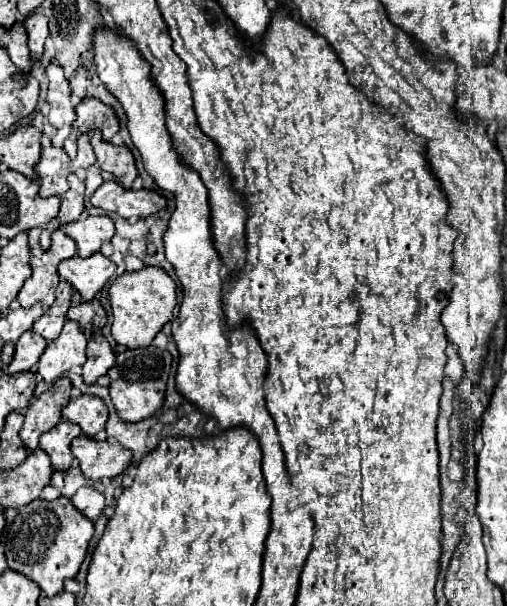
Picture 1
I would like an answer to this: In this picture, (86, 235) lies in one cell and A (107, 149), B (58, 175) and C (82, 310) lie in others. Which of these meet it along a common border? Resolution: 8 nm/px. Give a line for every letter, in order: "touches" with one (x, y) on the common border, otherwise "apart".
A: apart
B: apart
C: apart

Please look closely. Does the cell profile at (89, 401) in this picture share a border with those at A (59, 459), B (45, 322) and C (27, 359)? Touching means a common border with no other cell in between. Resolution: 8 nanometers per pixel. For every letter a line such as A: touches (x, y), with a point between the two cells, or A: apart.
A: touches (74, 423)
B: apart
C: apart

